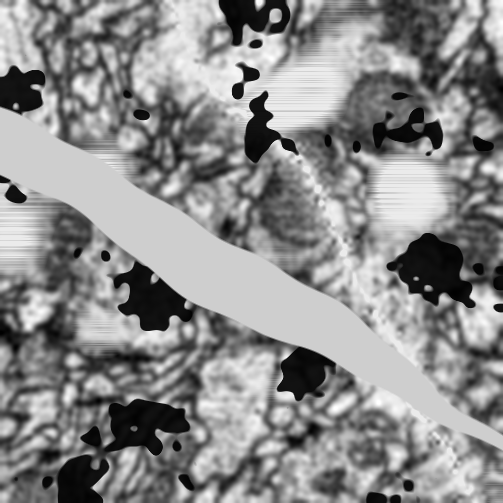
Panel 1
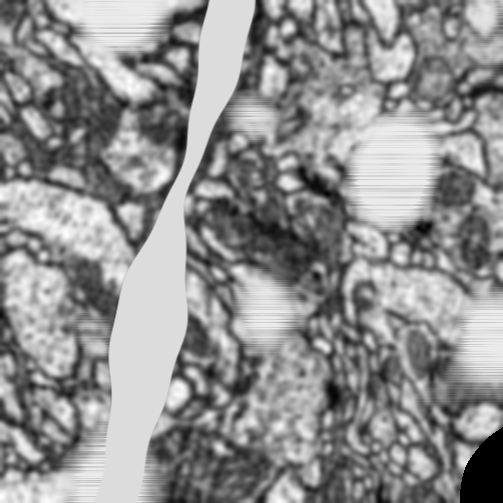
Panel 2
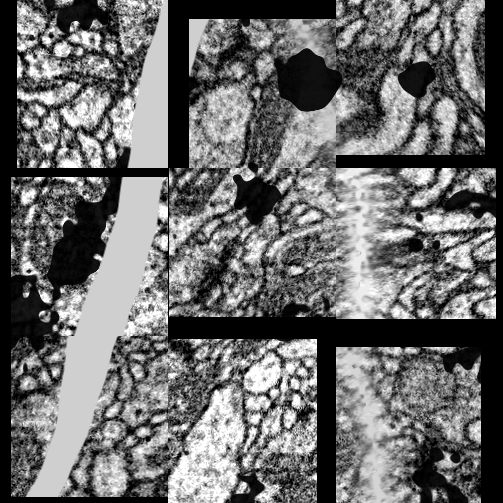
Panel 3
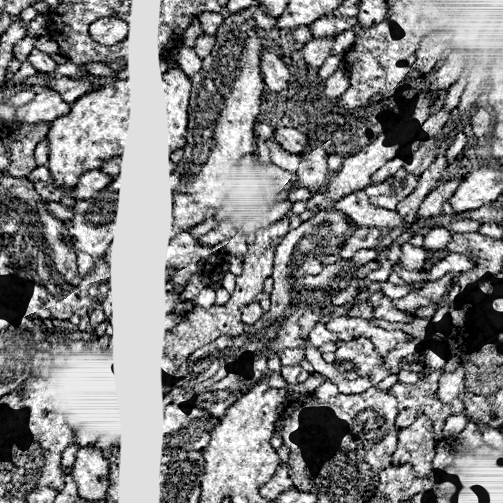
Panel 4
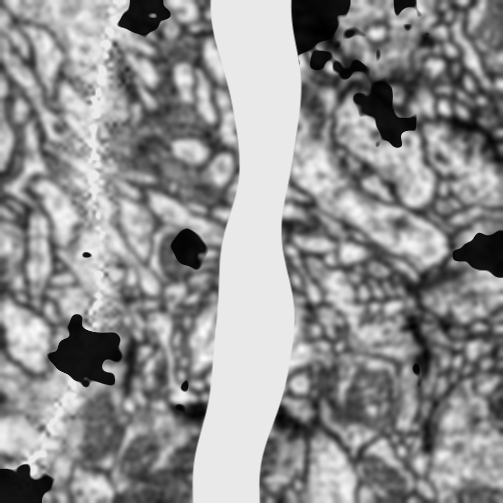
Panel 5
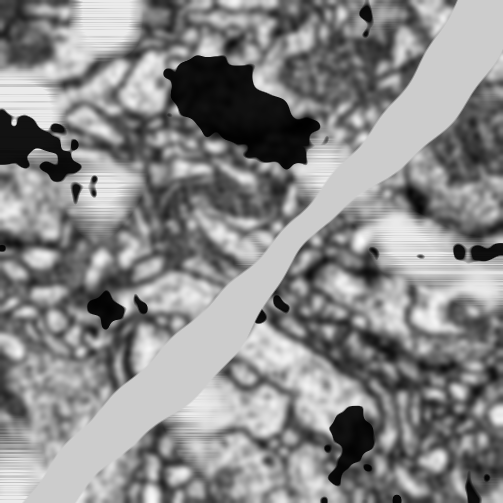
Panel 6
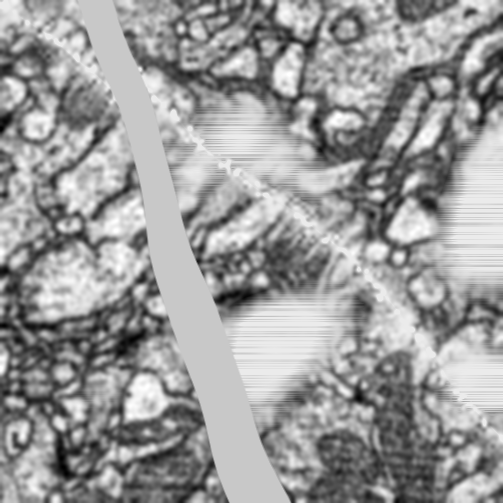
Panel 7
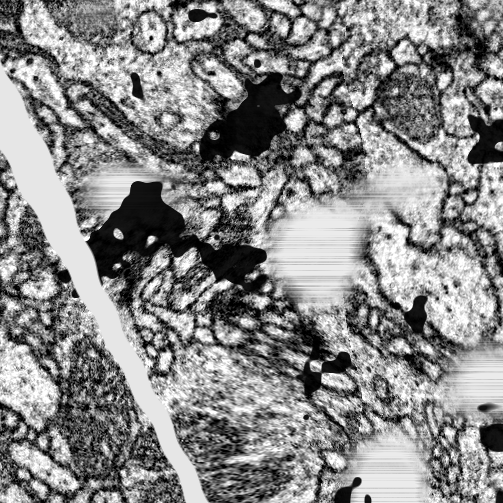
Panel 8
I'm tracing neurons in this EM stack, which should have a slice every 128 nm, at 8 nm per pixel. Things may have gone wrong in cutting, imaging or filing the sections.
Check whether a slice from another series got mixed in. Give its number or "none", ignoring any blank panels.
none

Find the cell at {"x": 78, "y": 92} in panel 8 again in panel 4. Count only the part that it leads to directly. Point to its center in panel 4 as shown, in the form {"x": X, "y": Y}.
{"x": 480, "y": 122}

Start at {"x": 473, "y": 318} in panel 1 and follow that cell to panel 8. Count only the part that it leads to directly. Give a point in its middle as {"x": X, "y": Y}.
{"x": 43, "y": 287}

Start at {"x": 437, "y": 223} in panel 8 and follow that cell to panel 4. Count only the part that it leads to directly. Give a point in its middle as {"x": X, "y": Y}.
{"x": 108, "y": 122}

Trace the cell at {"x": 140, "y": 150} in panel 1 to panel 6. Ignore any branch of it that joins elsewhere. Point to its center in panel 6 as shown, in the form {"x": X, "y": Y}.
{"x": 242, "y": 372}

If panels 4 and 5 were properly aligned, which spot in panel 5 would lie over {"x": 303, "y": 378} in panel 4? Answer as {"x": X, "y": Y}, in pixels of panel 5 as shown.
{"x": 194, "y": 399}

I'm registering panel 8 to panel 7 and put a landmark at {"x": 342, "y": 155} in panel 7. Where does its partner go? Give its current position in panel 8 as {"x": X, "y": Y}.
{"x": 190, "y": 145}

